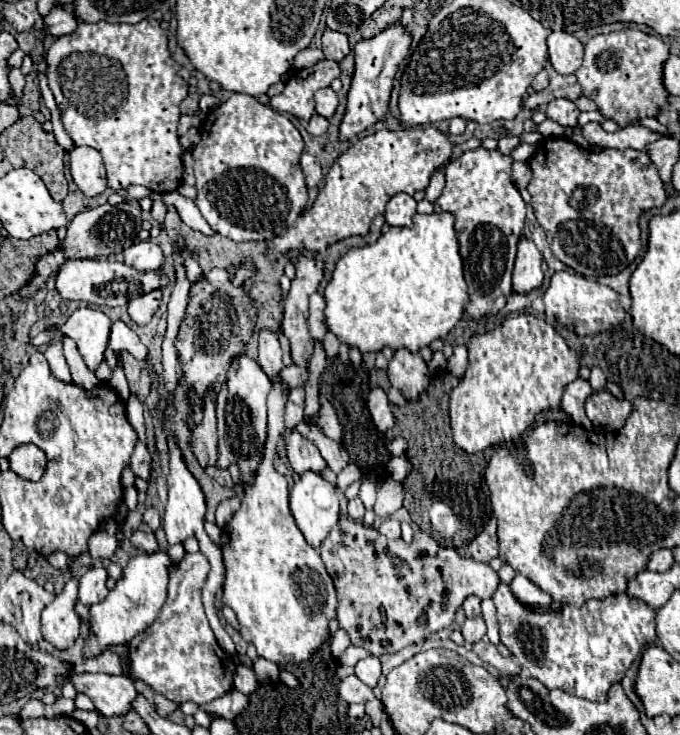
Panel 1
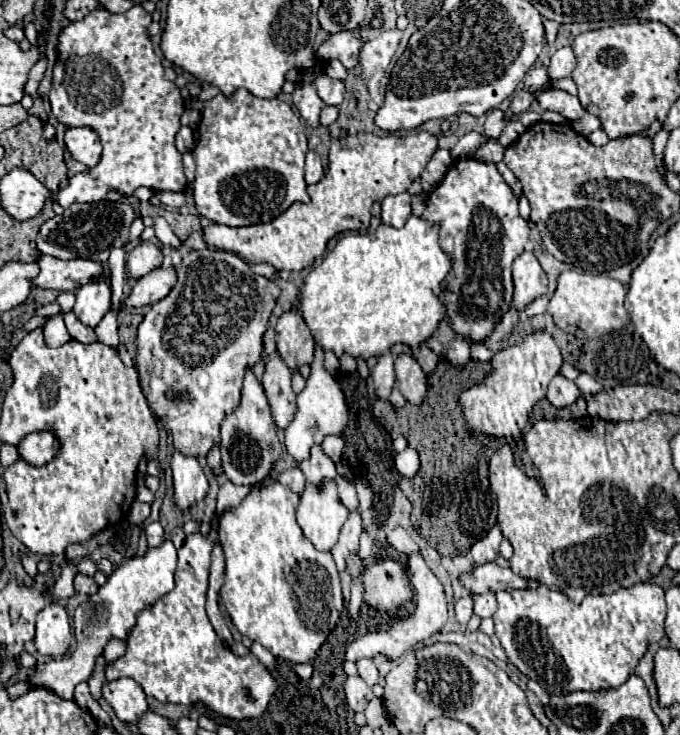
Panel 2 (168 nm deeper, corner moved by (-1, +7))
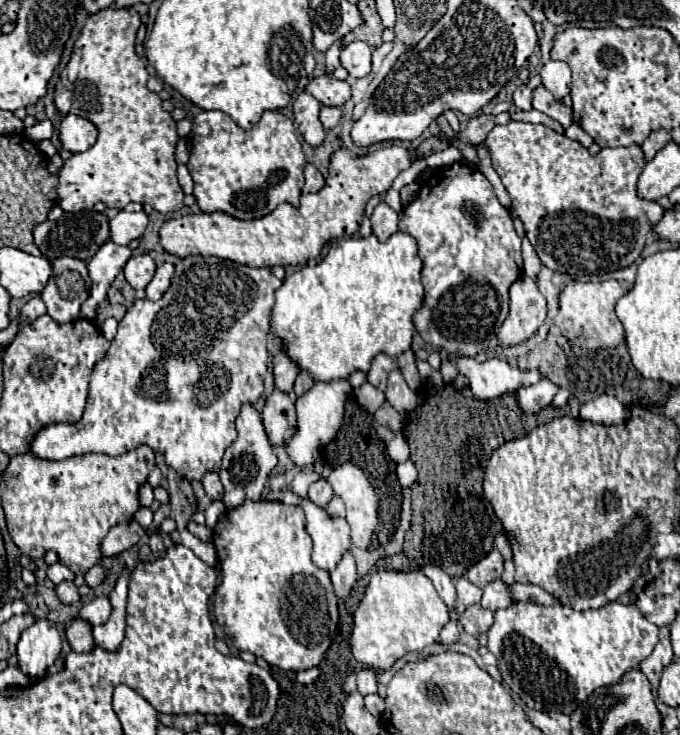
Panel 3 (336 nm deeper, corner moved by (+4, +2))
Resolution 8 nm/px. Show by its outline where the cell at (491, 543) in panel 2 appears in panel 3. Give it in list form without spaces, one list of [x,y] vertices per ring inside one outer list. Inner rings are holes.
[[[494,549],[494,551],[488,553],[482,561],[478,561],[478,563],[466,573],[466,577],[468,577],[468,581],[474,583],[476,587],[486,587],[490,581],[500,579],[500,575],[502,575],[502,563],[504,563],[502,555],[498,553],[498,549]]]

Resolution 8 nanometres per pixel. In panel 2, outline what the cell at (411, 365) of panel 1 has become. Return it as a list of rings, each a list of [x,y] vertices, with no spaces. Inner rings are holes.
[[[399,354],[395,358],[395,386],[411,404],[421,404],[427,392],[427,378],[419,362],[411,354]]]

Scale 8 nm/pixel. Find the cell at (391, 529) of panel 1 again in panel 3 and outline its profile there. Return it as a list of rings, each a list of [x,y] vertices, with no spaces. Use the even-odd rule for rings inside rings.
[[[428,565],[428,567],[422,567],[422,571],[432,579],[438,595],[442,597],[442,601],[450,607],[450,609],[456,609],[458,601],[456,601],[456,587],[454,587],[454,581],[450,575],[446,575],[442,569],[434,567],[434,565]]]

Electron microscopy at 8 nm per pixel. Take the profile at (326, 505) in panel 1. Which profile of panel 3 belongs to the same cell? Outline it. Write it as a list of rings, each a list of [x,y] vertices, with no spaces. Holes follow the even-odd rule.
[[[308,499],[300,505],[306,513],[306,531],[314,541],[312,561],[316,567],[330,573],[342,559],[342,553],[350,549],[350,527],[344,519],[330,519],[326,509]]]

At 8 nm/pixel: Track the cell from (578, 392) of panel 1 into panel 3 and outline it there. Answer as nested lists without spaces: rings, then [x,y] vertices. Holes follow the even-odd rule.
[[[542,379],[538,381],[536,385],[530,385],[530,387],[520,387],[514,397],[516,397],[516,403],[518,407],[524,411],[524,413],[538,413],[542,407],[550,405],[550,401],[554,399],[558,387],[548,381],[548,379]]]

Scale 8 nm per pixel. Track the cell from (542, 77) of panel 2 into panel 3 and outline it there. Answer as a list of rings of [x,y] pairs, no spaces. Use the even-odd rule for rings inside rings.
[[[520,85],[516,91],[514,91],[514,105],[522,111],[530,111],[532,109],[532,89],[528,89],[526,85]]]

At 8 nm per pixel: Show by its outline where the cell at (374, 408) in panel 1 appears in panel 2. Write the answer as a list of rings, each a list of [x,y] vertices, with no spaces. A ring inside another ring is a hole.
[[[383,354],[379,356],[377,366],[371,372],[373,384],[375,384],[375,394],[377,398],[389,398],[391,396],[391,388],[395,382],[395,372],[393,372],[393,356],[391,354]]]

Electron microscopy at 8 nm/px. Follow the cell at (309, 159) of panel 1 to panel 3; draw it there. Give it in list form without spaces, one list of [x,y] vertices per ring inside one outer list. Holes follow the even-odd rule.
[[[314,165],[304,167],[304,177],[306,177],[306,183],[304,183],[304,189],[302,189],[304,193],[316,193],[324,187],[324,177]]]

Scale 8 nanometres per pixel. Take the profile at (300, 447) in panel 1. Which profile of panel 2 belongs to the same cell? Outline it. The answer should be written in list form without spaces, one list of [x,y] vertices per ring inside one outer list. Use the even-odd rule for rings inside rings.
[[[315,444],[315,448],[311,448],[311,456],[307,460],[303,460],[299,464],[299,468],[303,470],[307,482],[315,484],[315,486],[321,486],[321,480],[323,478],[331,478],[335,480],[337,478],[337,472],[335,472],[335,464],[333,460],[323,452],[321,444]]]

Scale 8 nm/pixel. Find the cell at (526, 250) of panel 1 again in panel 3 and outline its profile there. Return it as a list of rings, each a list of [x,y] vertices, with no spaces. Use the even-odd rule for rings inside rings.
[[[522,275],[510,287],[510,315],[506,317],[498,345],[512,347],[530,339],[546,319],[546,299],[536,287],[534,279]]]

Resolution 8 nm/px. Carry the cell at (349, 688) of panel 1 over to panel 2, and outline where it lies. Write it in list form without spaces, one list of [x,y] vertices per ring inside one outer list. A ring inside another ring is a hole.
[[[349,676],[343,684],[345,696],[347,696],[347,704],[349,708],[353,708],[355,712],[363,712],[367,702],[375,696],[373,690],[363,682],[361,676]]]

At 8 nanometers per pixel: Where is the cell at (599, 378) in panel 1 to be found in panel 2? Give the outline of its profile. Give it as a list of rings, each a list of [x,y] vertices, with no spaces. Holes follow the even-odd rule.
[[[581,372],[581,374],[577,376],[575,384],[579,386],[579,390],[581,390],[585,396],[589,396],[589,394],[597,394],[597,392],[603,390],[603,384],[601,384],[595,376],[591,376],[591,374],[587,374],[587,372]]]

